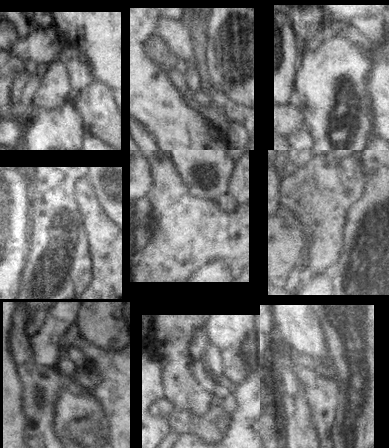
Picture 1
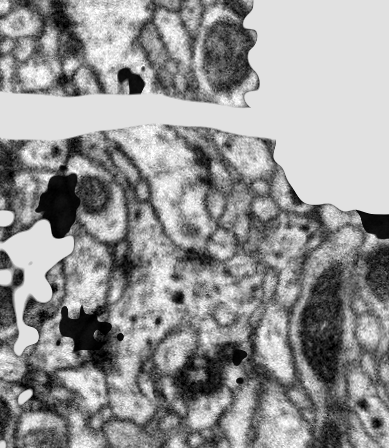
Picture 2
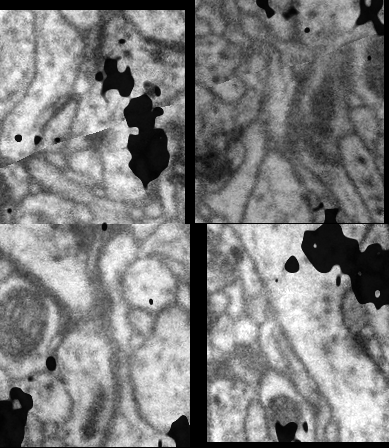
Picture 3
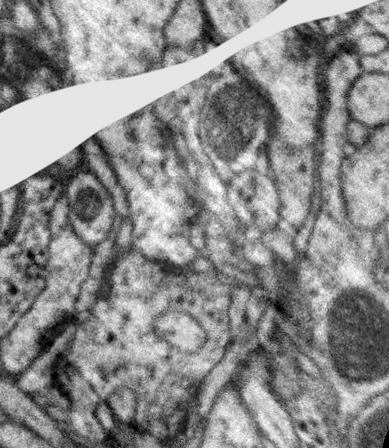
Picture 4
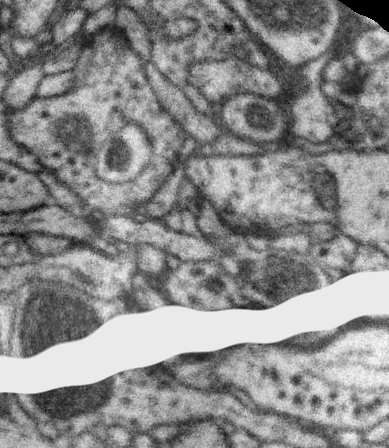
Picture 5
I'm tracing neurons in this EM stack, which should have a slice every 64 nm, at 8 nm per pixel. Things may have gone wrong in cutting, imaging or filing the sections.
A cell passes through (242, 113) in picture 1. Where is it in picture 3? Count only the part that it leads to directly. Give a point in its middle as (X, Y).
(44, 395)

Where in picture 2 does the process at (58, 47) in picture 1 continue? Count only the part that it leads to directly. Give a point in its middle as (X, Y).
(23, 23)

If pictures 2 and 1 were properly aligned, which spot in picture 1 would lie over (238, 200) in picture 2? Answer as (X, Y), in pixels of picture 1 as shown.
(273, 156)

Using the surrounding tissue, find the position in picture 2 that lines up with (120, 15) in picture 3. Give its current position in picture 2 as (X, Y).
(143, 217)

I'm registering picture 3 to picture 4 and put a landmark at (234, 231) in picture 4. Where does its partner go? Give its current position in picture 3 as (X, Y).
(30, 435)

